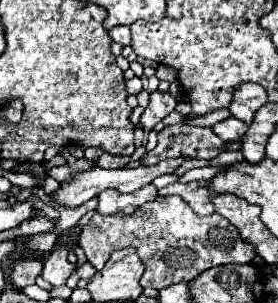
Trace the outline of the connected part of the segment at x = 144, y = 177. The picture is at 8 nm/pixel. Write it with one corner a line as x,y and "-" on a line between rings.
167,159
167,161
159,161
151,167
137,167
137,169
129,169
129,167
123,167
123,169
101,169
101,167
95,167
95,169
89,169
89,171
83,171
83,173
77,173
69,183
61,183
59,191
53,195
53,199
59,203
59,205
67,205
67,207
77,207
93,197
97,197
101,191
105,189
119,189
121,193
133,193
135,189
141,189
143,185
151,183
155,177
163,175
163,173
173,173
179,165
183,163
183,159

